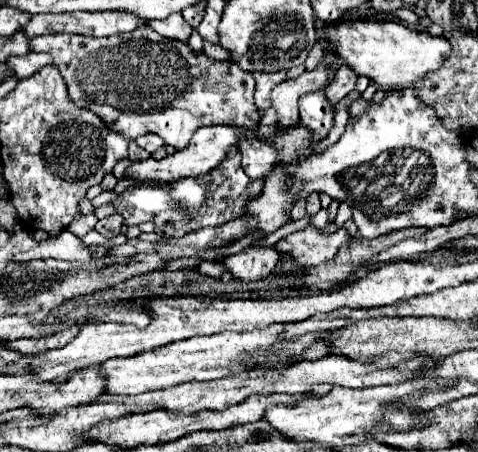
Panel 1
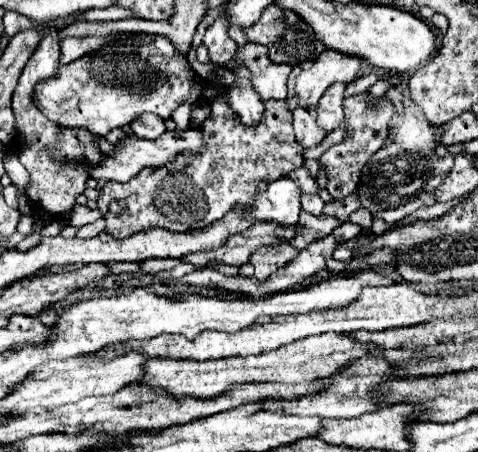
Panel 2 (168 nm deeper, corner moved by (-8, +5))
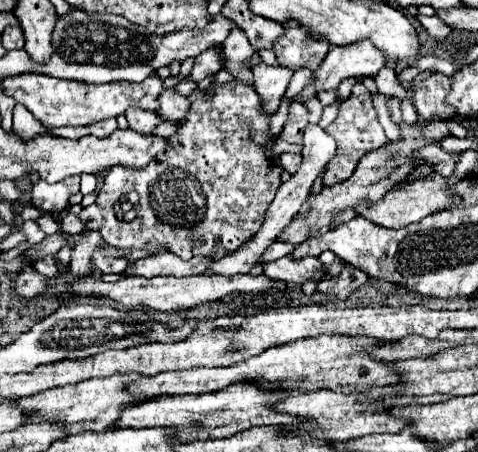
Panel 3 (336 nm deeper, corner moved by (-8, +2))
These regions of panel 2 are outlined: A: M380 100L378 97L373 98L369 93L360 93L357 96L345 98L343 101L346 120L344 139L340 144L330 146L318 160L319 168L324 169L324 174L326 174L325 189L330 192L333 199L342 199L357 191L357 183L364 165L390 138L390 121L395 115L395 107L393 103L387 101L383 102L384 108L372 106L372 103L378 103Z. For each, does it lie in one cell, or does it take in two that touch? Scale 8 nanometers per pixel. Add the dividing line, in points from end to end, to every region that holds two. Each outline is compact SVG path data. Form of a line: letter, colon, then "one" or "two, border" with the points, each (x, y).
A: one

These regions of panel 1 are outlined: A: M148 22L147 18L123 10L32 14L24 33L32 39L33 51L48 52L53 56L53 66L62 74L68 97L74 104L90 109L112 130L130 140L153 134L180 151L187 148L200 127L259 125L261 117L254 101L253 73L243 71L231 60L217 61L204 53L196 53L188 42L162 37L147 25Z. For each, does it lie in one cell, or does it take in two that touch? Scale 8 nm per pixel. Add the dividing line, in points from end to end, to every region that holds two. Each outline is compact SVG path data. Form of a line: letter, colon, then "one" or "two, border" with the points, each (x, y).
A: two, border (146, 24), (127, 32), (119, 32), (109, 36), (47, 33), (37, 35), (32, 39)

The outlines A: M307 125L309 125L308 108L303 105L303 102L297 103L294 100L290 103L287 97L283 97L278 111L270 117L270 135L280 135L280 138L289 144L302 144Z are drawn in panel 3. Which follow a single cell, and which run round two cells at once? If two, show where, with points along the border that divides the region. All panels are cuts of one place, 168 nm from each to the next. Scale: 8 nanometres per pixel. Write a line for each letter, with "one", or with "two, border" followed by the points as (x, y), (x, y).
A: two, border (290, 103), (286, 119), (280, 134)

